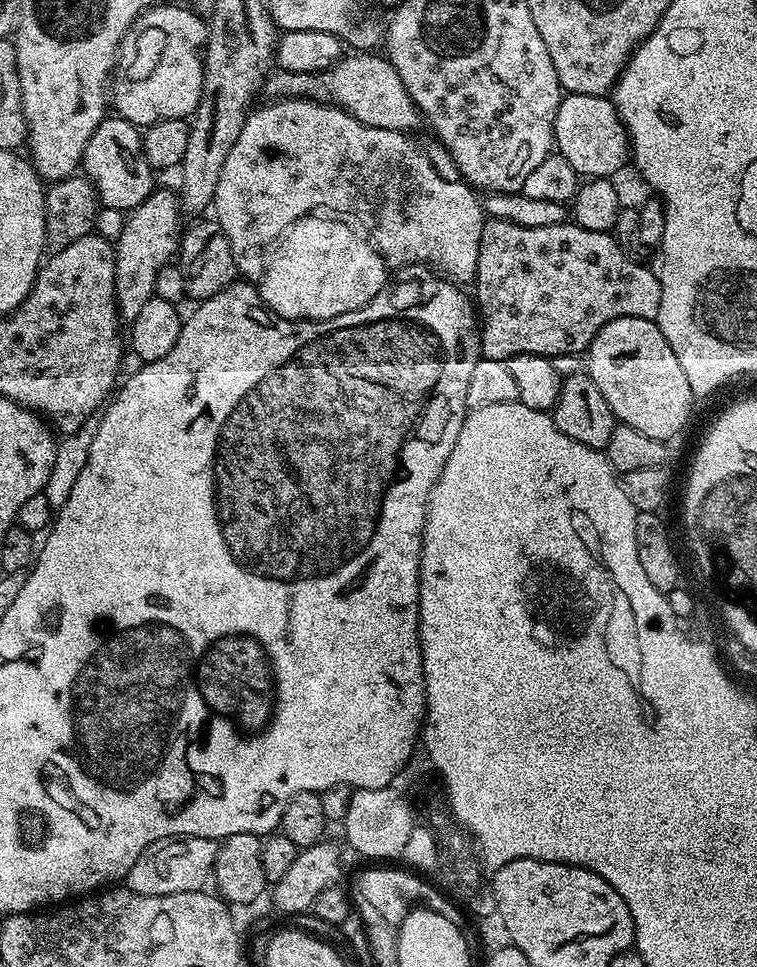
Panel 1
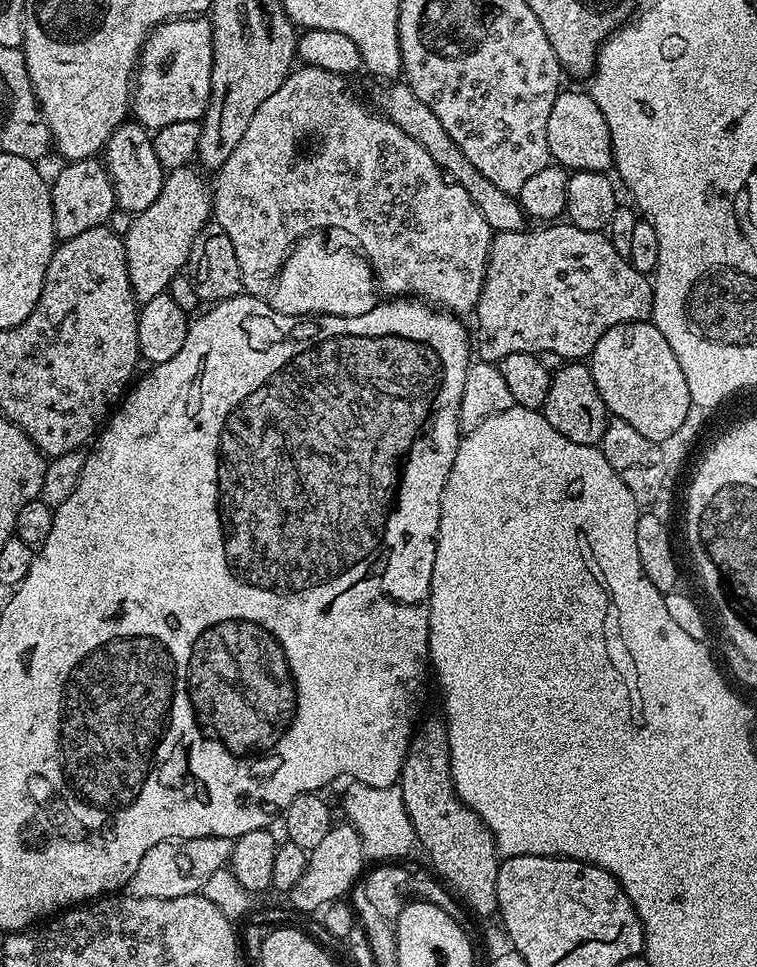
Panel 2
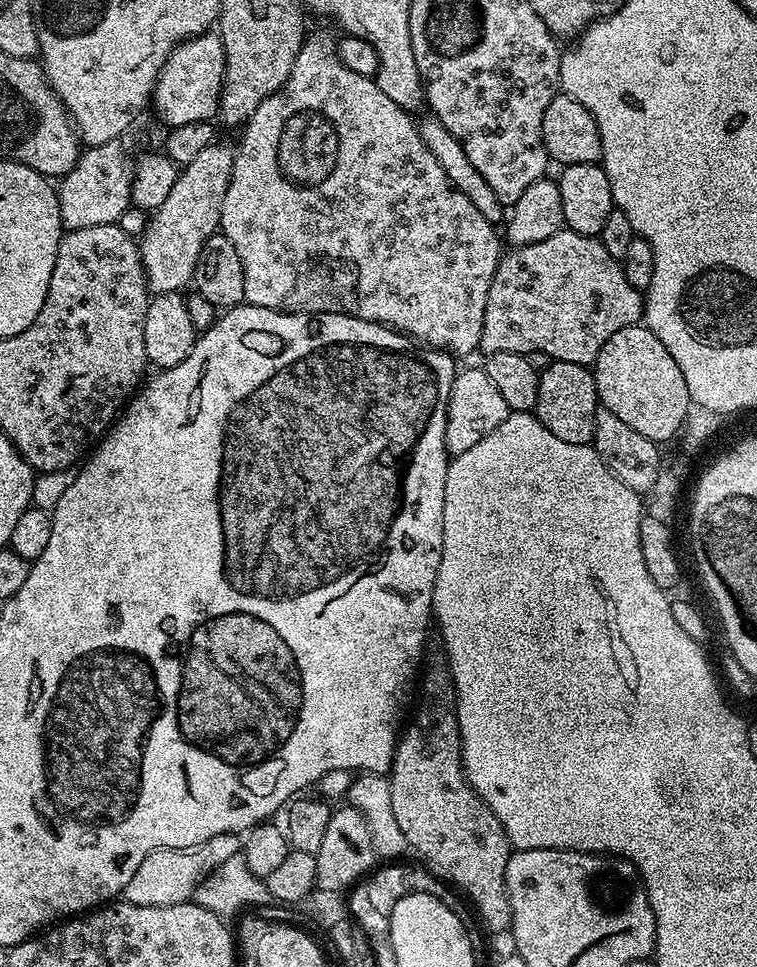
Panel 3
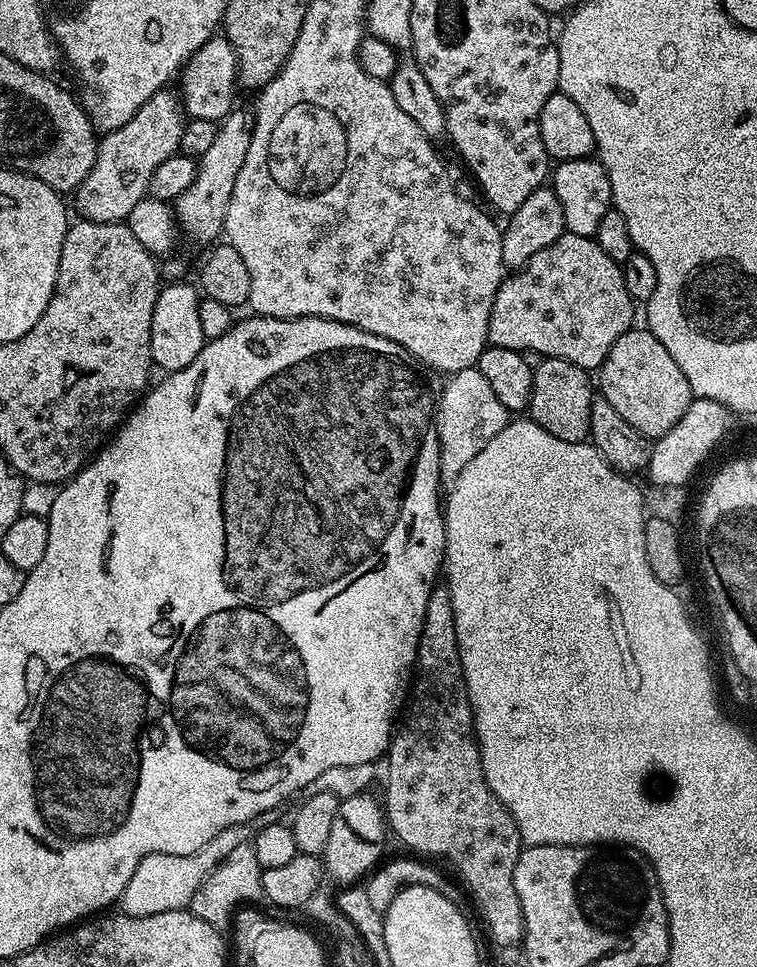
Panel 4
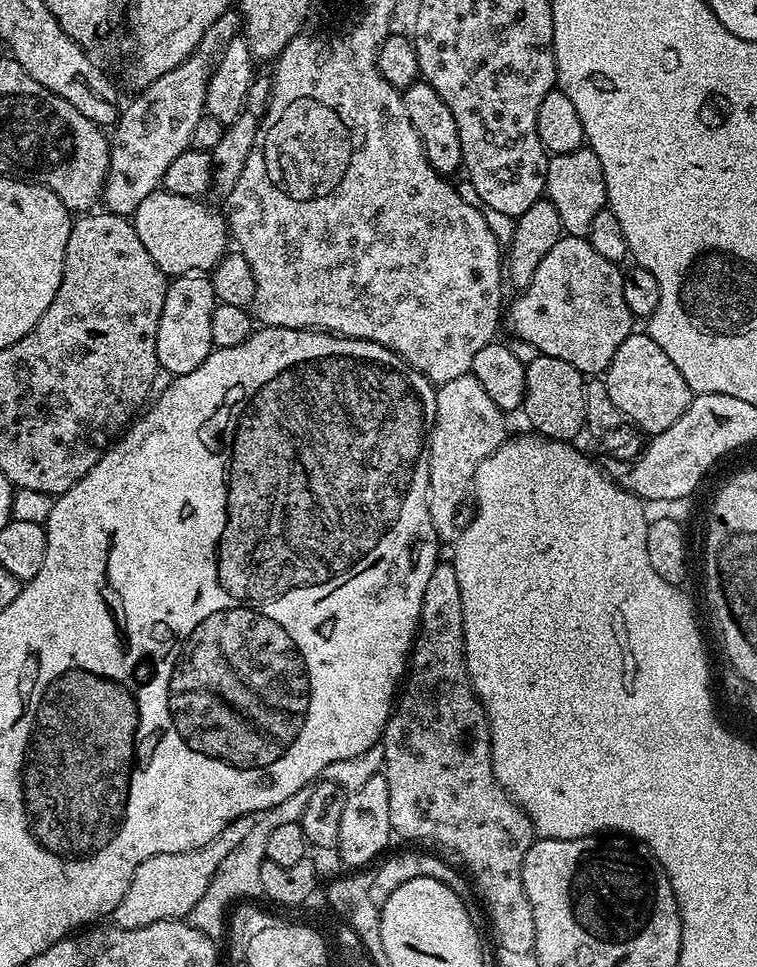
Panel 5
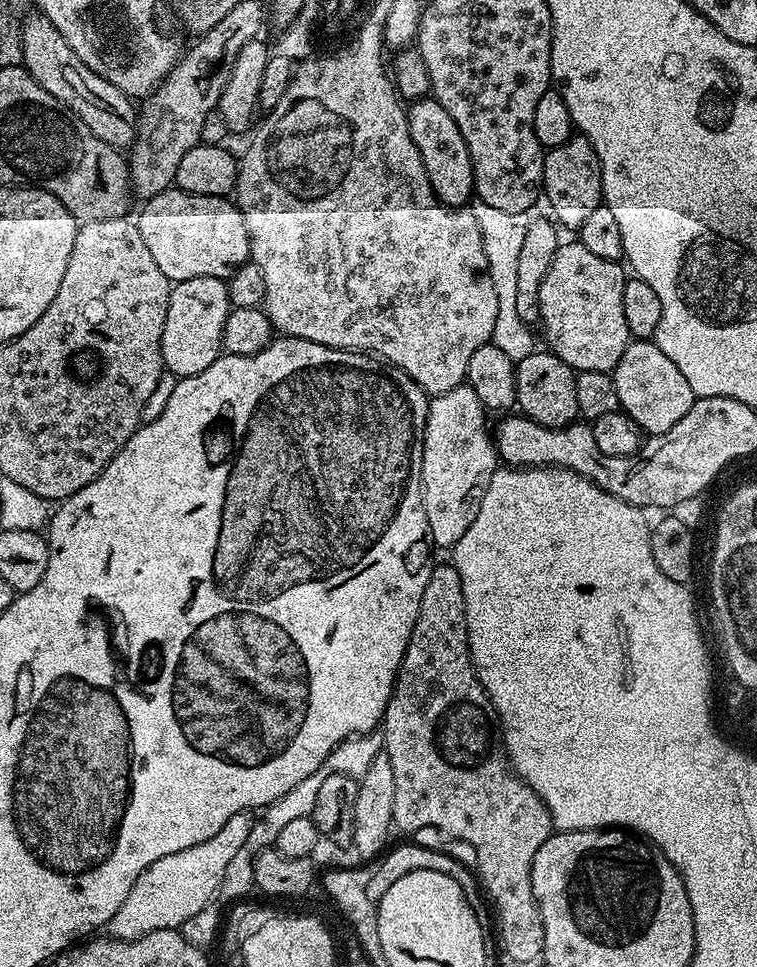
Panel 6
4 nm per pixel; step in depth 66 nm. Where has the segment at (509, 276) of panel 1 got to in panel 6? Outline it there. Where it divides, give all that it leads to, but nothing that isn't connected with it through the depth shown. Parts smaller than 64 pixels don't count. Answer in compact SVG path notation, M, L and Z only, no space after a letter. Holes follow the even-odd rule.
M564 242L554 254L554 262L550 262L546 278L542 278L536 305L540 308L547 351L562 358L576 372L615 372L630 343L626 317L622 314L626 272L620 266L617 261L590 254L578 242Z

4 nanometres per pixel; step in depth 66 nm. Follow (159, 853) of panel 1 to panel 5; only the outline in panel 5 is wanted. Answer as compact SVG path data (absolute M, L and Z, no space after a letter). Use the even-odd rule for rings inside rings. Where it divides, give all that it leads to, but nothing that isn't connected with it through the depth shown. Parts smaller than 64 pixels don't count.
M240 816L230 821L226 830L218 834L206 846L195 848L189 852L178 854L158 854L154 858L146 858L138 870L134 870L134 878L130 878L130 886L113 910L111 919L118 928L141 928L150 926L150 922L163 920L183 920L188 917L190 910L198 903L198 898L206 894L206 886L210 886L210 878L214 878L214 870L222 866L222 858L230 854L241 844L254 826L256 816Z

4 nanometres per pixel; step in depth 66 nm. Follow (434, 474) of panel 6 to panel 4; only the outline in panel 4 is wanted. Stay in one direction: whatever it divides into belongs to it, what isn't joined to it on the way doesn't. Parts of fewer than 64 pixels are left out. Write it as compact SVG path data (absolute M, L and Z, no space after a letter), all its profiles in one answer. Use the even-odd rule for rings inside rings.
M467 368L461 372L453 372L438 392L436 405L436 429L438 430L438 442L440 443L440 479L451 482L466 470L466 462L494 438L507 426L510 414L498 397L494 395L494 389L486 378L476 368Z

